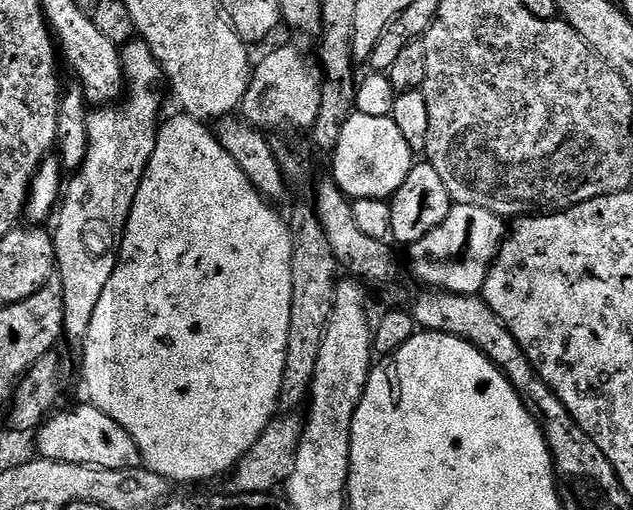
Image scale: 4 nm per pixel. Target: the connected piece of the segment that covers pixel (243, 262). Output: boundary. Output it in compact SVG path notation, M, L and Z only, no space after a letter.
M183 112L177 113L177 115L177 118L170 119L168 123L165 121L159 127L154 156L150 156L150 164L146 168L144 179L134 196L134 204L130 208L130 216L124 229L124 238L120 241L120 252L116 260L114 276L110 276L106 289L102 291L102 300L98 300L98 308L94 308L94 316L90 320L90 332L85 336L82 343L82 349L84 349L84 386L88 389L87 401L102 412L106 412L106 416L110 416L118 424L122 424L122 428L126 428L126 432L130 432L130 436L134 436L134 444L138 444L141 463L148 469L158 472L158 476L168 479L169 483L172 484L176 484L176 482L208 482L211 478L218 477L219 474L225 473L224 475L227 475L240 463L242 456L246 456L246 452L250 452L250 448L254 448L256 441L263 436L265 428L272 423L273 418L277 417L280 389L282 388L282 372L286 368L286 344L290 336L290 300L292 299L292 237L288 231L287 221L283 217L279 218L268 207L271 206L269 199L262 197L256 191L254 184L246 176L246 172L242 172L242 168L234 160L234 156L230 156L230 152L226 152L226 148L222 148L222 144L216 138L215 133L209 127L207 130L204 127L207 125L201 119L189 118Z

